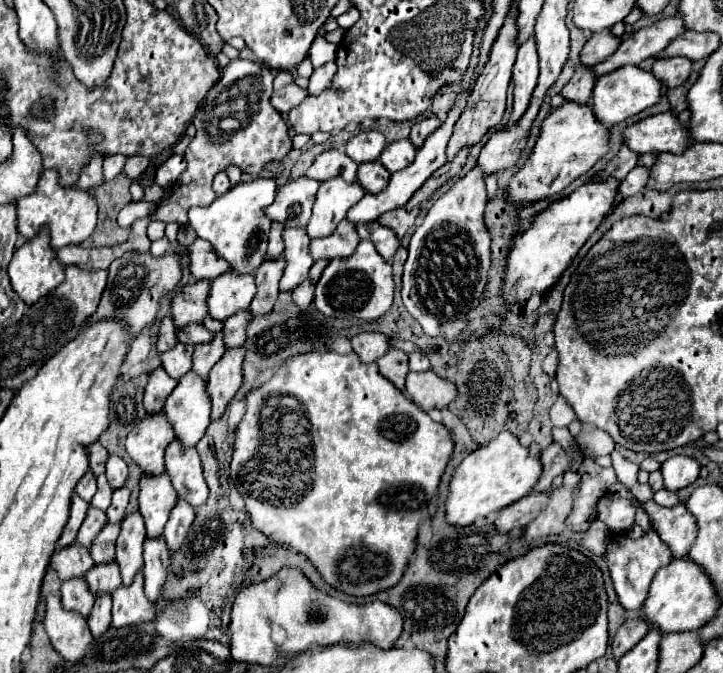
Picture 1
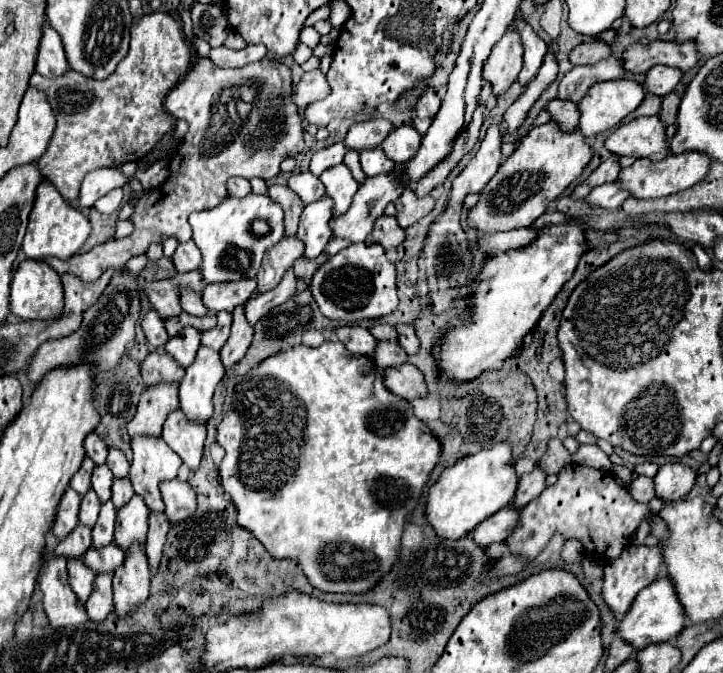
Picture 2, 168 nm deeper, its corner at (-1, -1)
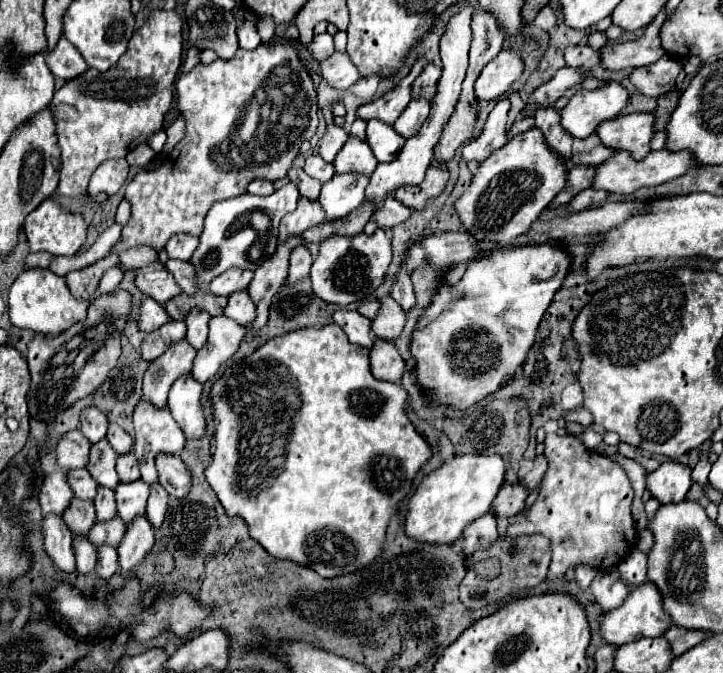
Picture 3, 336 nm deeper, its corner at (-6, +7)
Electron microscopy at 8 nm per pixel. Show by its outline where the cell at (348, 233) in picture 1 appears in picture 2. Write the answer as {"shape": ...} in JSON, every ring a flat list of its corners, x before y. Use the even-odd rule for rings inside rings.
{"shape":[[395,171,383,177,369,177,353,197,349,211,331,221,333,239,347,239,351,243,365,241,373,229,375,217,383,215,385,205,395,201,401,193,403,189,395,185]]}

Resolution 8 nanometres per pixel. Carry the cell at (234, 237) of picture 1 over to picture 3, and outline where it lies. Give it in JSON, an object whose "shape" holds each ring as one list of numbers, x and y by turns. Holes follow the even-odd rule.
{"shape":[[294,183,284,185,282,189,278,189,272,195,266,197,258,197,258,195,238,195,226,201,220,201,216,205,212,205,212,209,206,215,204,221,204,231,200,235,200,245,194,251,194,255,190,257,190,263,196,269,196,283,198,285,208,285,214,277,218,277,220,273,224,273,230,267,242,267,242,269,258,269,266,259,270,259,274,255,274,249,278,245,278,223,280,219,296,209,298,203,298,187],[260,211,264,215,270,217,270,229,266,235,260,235,254,227,252,227,252,213]]}

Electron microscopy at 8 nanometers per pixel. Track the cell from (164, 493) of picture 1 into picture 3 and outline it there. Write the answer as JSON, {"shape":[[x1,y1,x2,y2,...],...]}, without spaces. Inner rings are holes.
{"shape":[[142,401,134,409,134,453,140,461,142,481,152,485,158,481,154,459,162,453,180,455,184,449,184,433,176,425,170,409,154,409,150,401]]}

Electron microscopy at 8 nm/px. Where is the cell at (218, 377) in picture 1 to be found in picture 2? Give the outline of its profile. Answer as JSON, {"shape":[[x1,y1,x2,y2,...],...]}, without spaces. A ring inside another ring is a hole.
{"shape":[[241,305,233,311,231,335,229,335,227,343,223,345,223,349,219,351,225,371,233,369,233,365,237,365,245,357,245,353,251,345,251,339,253,339,253,327,247,323,247,319,243,315,243,305]]}

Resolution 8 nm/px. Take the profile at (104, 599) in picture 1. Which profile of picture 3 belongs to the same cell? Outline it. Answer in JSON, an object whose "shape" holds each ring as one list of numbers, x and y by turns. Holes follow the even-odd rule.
{"shape":[[100,545,98,547,98,565,96,575,102,579,110,579,118,571,118,553,112,545]]}

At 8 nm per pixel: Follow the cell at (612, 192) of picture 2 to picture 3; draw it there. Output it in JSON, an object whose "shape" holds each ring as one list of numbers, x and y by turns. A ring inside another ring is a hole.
{"shape":[[590,187,590,189,578,193,578,195,568,203,566,211,568,211,568,213,580,213,580,211,586,211,586,209,590,209,590,207,602,203,606,197,608,197,606,191,596,191,596,189]]}

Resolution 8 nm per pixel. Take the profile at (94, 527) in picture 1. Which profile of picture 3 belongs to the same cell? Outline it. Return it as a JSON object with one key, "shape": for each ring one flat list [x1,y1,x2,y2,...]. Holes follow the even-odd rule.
{"shape":[[70,469,70,473,66,473,70,489,74,491,74,497,78,499,88,499,92,501,96,495,96,481,90,477,88,469]]}

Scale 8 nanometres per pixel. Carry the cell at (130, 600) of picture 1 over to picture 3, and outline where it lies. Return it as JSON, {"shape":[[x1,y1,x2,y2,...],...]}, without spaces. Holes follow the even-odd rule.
{"shape":[[134,517,134,521,126,529,122,545,118,545,122,573,134,569,152,549,152,545,154,545,154,529,150,521,146,521,146,517]]}

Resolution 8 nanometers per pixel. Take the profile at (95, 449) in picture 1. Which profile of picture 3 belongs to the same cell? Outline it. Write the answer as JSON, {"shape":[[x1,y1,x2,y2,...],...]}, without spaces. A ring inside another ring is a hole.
{"shape":[[94,405,86,407,80,413,80,431,88,437,90,443,96,443,100,439,106,437,108,431,108,419,104,413,100,413,100,409,96,409]]}

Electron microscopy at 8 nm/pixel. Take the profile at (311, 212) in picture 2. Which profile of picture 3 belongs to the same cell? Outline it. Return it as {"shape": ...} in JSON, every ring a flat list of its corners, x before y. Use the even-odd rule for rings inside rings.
{"shape":[[336,173,328,183,324,183,318,201,326,211,326,221,340,219,358,207,362,203,368,179,370,177,366,175,354,177,352,173,350,175]]}

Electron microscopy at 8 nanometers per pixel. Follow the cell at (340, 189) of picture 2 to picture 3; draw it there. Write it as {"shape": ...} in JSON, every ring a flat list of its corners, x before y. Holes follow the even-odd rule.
{"shape":[[348,135,346,145,334,159,336,173,364,173,370,175,376,169,378,161,370,149,370,145,354,135]]}

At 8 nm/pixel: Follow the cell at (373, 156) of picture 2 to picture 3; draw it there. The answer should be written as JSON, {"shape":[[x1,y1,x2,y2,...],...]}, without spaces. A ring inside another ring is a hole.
{"shape":[[384,121,368,123,366,141,372,147,372,151,380,163,394,161,394,157,398,157,402,145,406,143,406,139,400,133,396,133,396,129,392,125,386,125]]}

